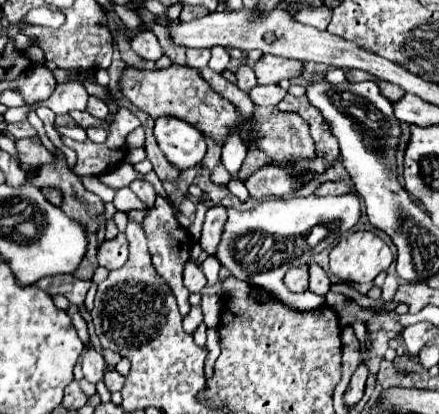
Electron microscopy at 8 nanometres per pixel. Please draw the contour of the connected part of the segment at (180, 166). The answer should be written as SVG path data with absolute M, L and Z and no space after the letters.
M171 116L157 118L155 138L165 158L177 170L187 170L197 166L207 152L205 134L195 126L191 126L189 122L183 122L181 118L171 118Z

